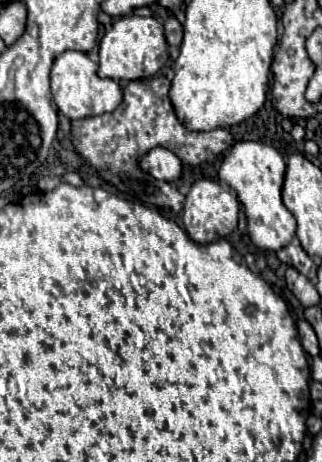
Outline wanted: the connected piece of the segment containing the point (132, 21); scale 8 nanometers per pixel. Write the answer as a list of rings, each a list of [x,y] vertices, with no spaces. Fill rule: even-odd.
[[[122,16],[116,18],[112,30],[100,40],[100,78],[112,80],[140,80],[156,74],[168,60],[168,46],[164,38],[164,28],[156,18],[144,16]]]

